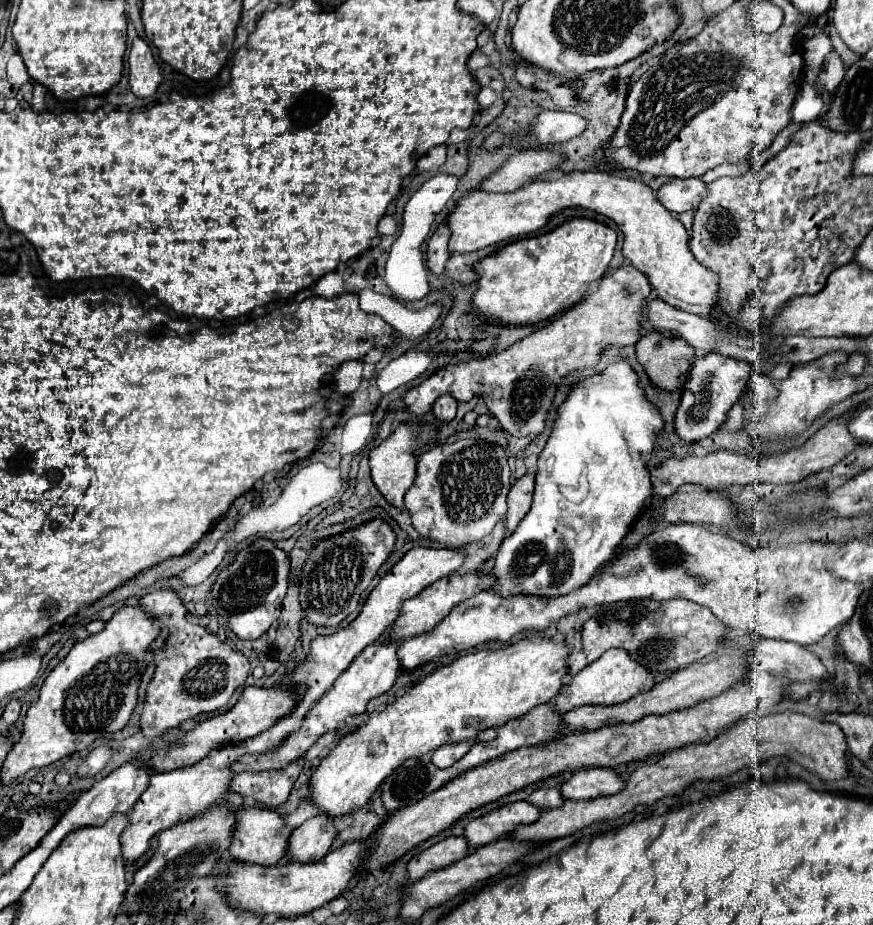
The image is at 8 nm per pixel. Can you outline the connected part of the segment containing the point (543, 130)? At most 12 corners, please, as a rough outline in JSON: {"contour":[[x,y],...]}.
{"contour":[[541,111],[531,137],[547,147],[577,137],[587,127],[581,115]]}

